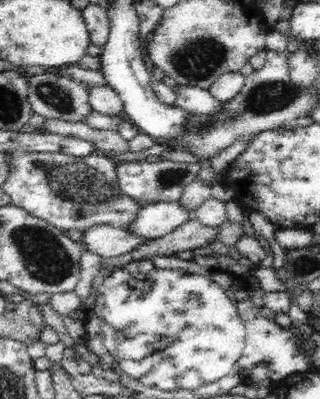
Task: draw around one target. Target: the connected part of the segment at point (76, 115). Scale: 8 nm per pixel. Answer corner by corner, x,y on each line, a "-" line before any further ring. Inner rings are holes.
46,73
28,78
28,82
32,111
44,119
84,123
93,112
89,90
78,81

